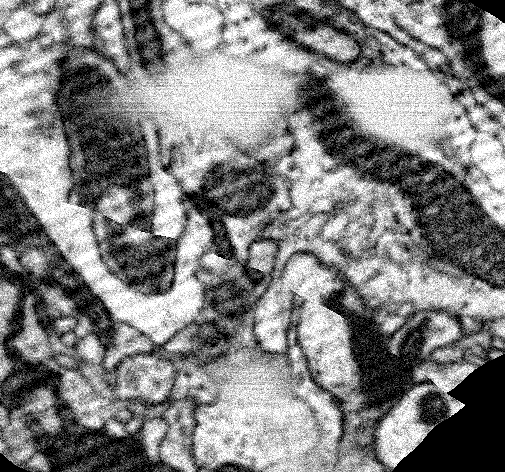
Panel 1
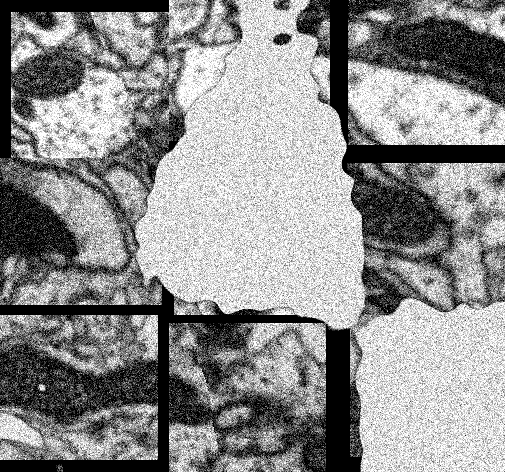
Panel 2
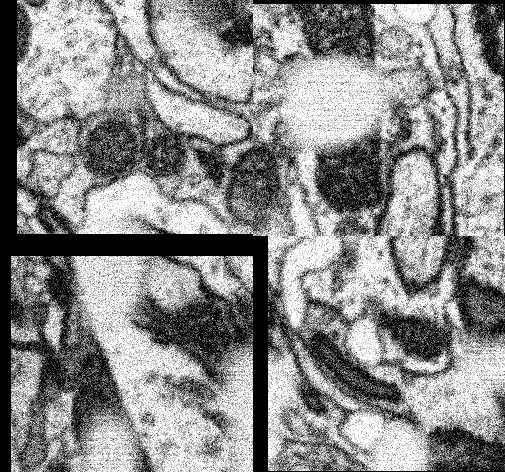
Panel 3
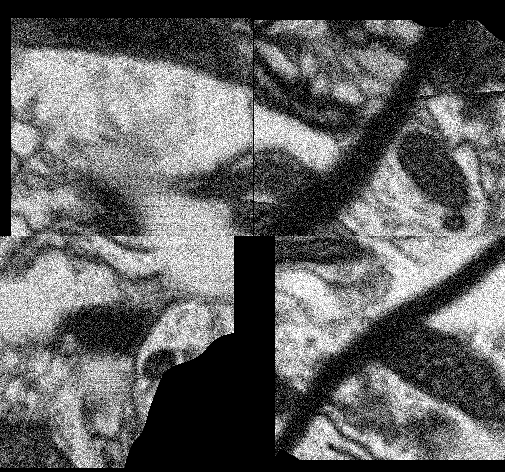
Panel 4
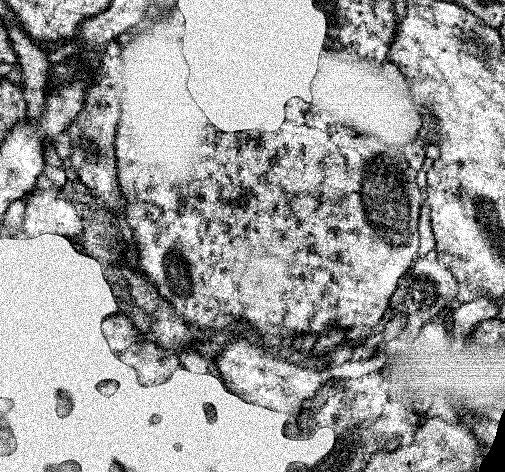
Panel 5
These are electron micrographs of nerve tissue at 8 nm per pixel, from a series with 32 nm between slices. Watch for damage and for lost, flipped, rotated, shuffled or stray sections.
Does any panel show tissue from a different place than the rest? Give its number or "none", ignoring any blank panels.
5

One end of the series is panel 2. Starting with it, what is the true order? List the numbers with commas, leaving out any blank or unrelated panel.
2, 1, 4, 3

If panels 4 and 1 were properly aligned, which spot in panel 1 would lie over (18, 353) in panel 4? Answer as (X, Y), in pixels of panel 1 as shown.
(348, 250)

